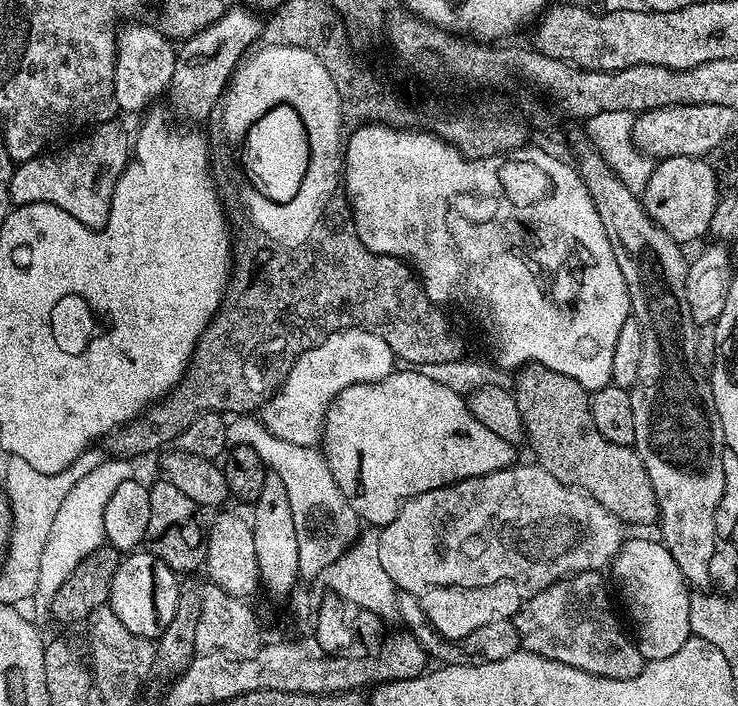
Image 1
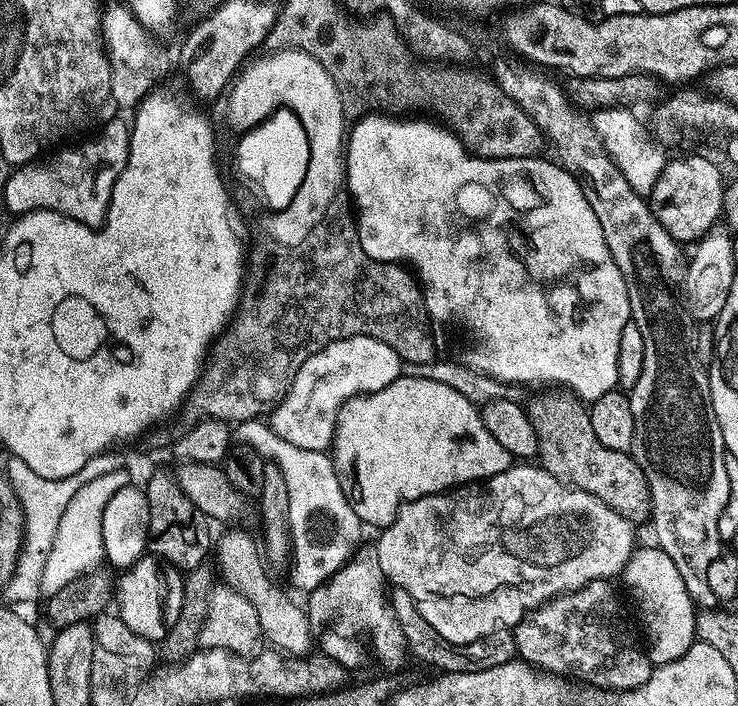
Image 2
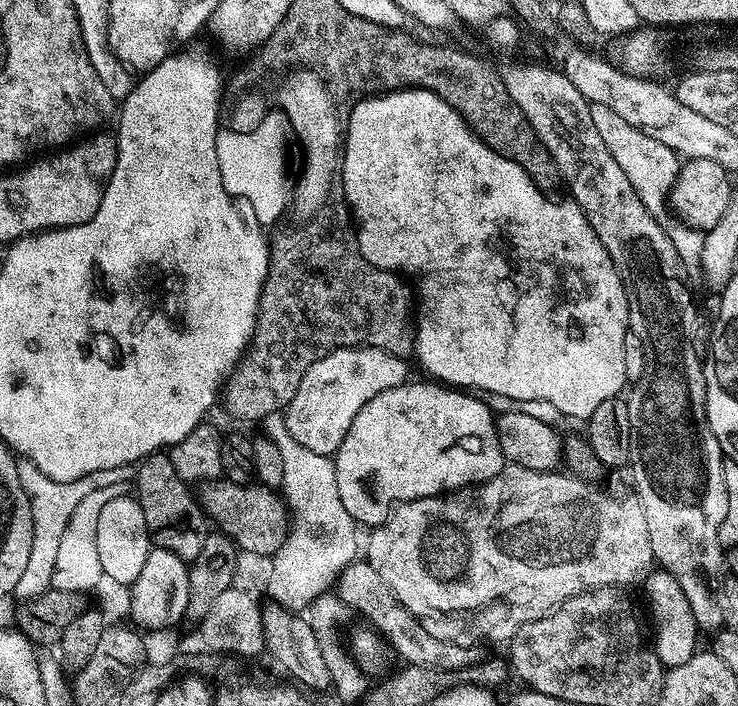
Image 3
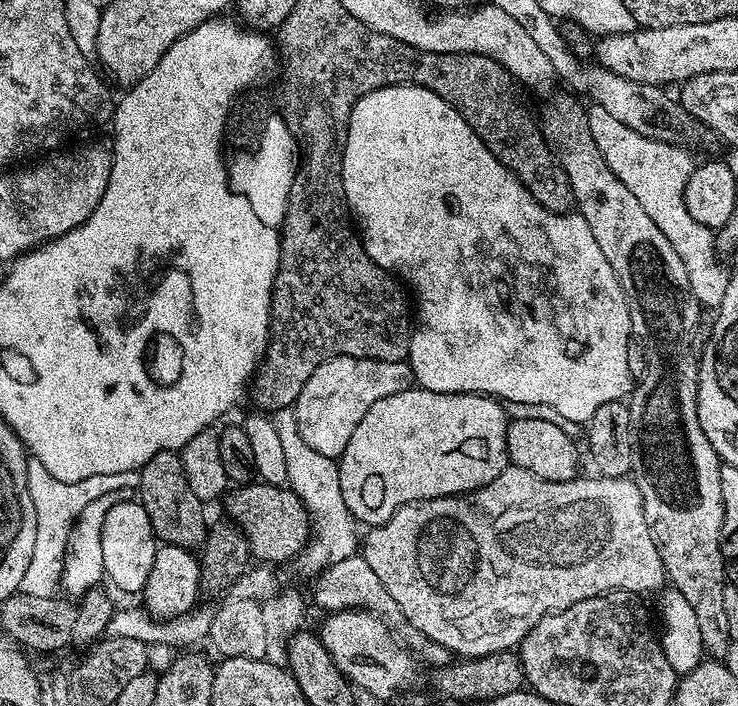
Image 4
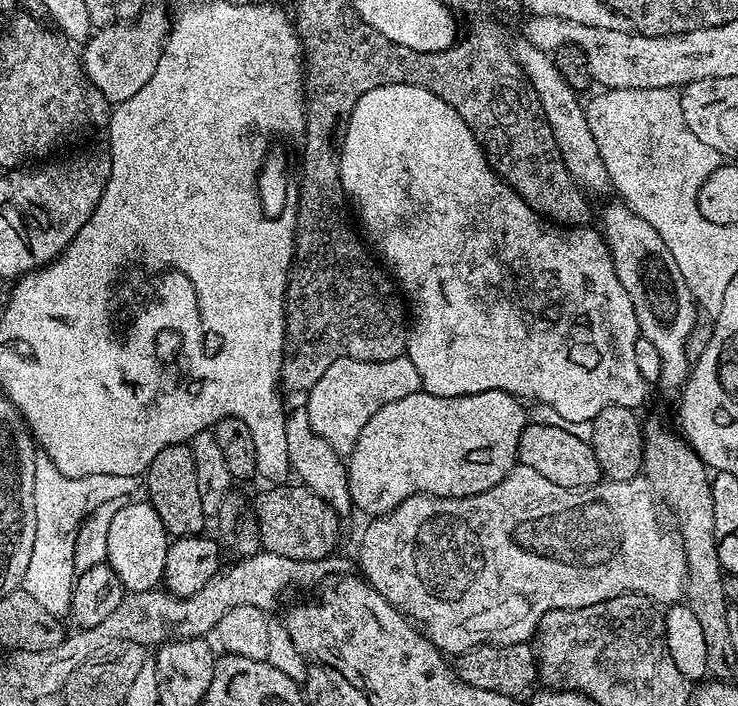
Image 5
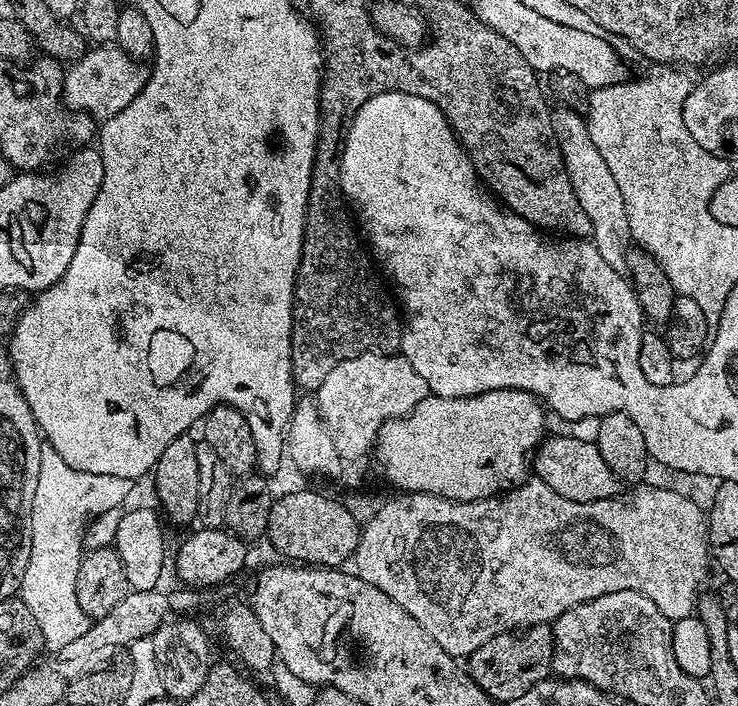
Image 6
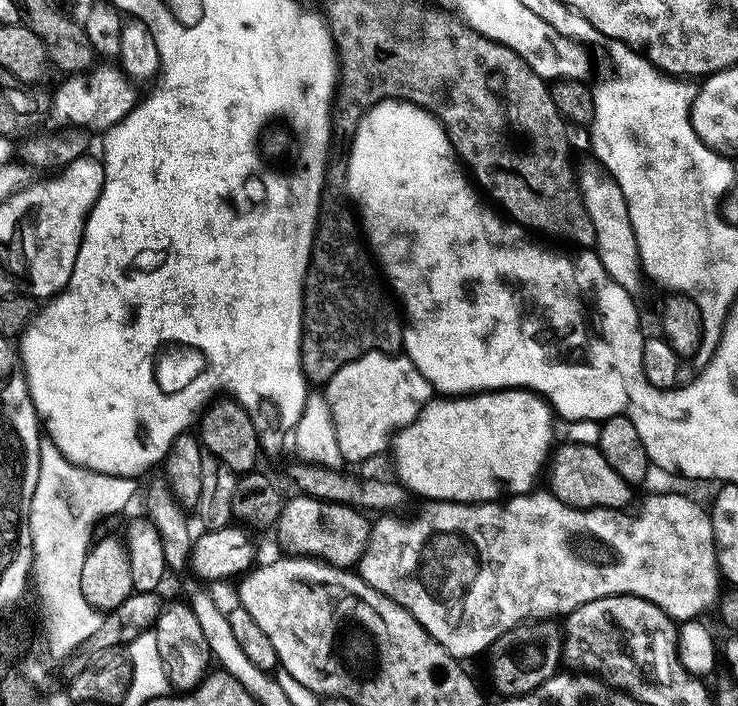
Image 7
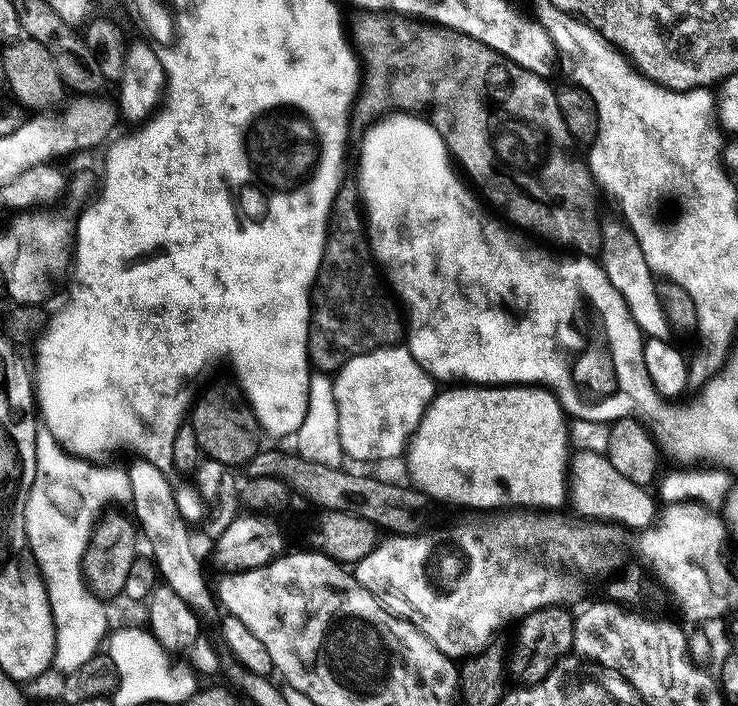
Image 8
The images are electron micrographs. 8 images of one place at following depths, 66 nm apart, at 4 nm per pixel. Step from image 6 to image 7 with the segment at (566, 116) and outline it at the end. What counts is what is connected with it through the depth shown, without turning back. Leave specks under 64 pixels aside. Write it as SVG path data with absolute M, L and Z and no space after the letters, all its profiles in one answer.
M598 166L581 171L578 176L580 195L584 199L586 212L590 214L590 222L594 222L594 234L596 243L594 251L597 258L602 262L606 274L622 286L622 290L636 294L642 281L642 269L640 266L640 255L638 254L638 242L634 238L634 226L630 226L628 207L618 185L604 170Z

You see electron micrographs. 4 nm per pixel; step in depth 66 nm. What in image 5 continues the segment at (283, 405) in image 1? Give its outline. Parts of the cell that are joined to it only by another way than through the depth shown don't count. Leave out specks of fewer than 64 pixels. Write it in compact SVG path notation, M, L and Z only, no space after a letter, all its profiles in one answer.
M406 354L393 360L339 360L306 393L306 411L314 434L328 442L340 457L347 458L352 455L362 426L366 426L382 406L419 391L418 370L414 370L414 362L410 362Z

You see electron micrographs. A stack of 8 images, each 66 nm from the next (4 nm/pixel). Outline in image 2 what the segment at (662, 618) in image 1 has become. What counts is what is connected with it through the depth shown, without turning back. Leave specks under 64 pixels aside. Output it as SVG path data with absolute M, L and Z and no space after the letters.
M640 546L633 551L624 567L622 581L640 611L640 620L644 623L644 632L649 640L649 644L646 644L648 656L653 665L658 665L682 658L682 654L686 654L686 650L696 643L698 606L690 598L690 590L686 590L686 582L682 582L678 566L674 566L670 556L659 546L651 547Z

